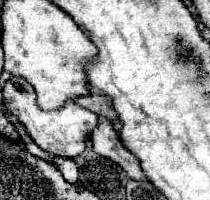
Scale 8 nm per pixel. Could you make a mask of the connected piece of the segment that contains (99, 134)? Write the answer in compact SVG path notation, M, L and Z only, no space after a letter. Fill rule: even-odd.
M103 116L99 118L99 126L91 132L91 142L93 142L93 150L99 156L109 158L115 164L119 164L131 180L149 180L145 176L145 172L141 170L139 160L135 156L131 156L131 152L127 148L123 148L121 140L117 138L117 134L107 118L103 118Z

